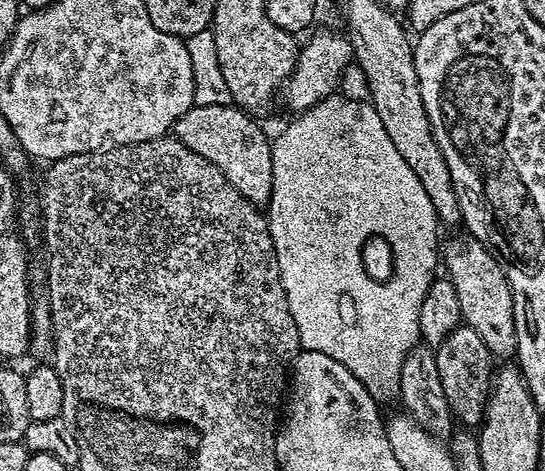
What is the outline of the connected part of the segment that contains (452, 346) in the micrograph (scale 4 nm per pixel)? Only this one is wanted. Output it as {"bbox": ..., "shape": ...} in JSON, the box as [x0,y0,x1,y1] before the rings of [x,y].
{"bbox":[435,324,495,428],"shape":[[[462,324],[435,347],[435,353],[439,364],[439,384],[443,386],[443,396],[447,398],[454,419],[465,428],[480,427],[495,373],[495,359],[487,344],[479,340],[479,332]]]}

